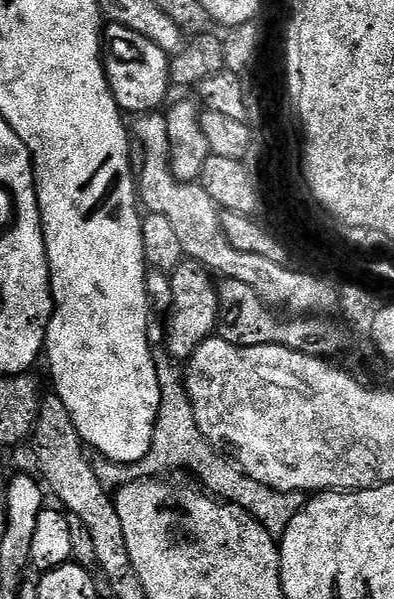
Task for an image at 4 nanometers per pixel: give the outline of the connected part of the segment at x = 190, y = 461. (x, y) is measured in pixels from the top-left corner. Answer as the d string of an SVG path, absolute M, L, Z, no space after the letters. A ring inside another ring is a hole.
M161 354L155 356L155 369L157 369L157 378L159 379L161 402L159 403L159 413L155 419L155 429L153 430L151 448L147 452L147 457L137 464L128 464L124 468L113 466L110 460L92 459L91 468L94 470L96 478L102 480L104 485L118 486L124 481L138 480L140 477L147 478L152 474L166 473L163 472L166 468L188 468L200 480L198 483L210 495L218 499L240 504L242 508L248 510L268 508L268 517L266 516L268 521L279 519L282 521L284 518L290 517L293 508L290 508L283 501L286 499L282 495L265 494L263 485L250 480L226 455L216 452L215 447L203 437L195 421L195 416L191 413L191 401L187 398L184 385L181 383L180 377L178 380L167 369L168 357L163 356Z

